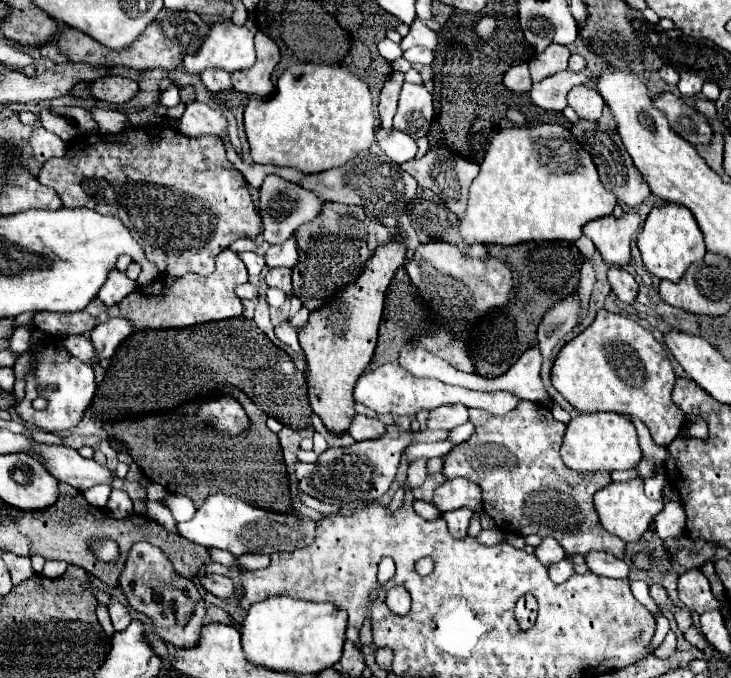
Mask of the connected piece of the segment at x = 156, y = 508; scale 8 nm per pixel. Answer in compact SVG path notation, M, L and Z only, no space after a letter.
M148 500L148 512L146 512L146 514L148 514L148 518L156 520L158 524L162 524L166 530L176 532L172 514L170 514L170 512L168 512L168 508L166 508L166 506L162 506L160 502L152 502L152 500Z

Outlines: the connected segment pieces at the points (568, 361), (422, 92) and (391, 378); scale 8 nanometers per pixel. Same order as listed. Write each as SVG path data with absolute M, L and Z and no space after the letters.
M600 310L596 320L558 354L552 368L554 388L578 412L616 412L640 418L658 446L668 446L682 430L686 416L672 402L676 374L664 346L636 320Z
M404 82L398 112L394 116L394 128L412 138L422 138L428 134L432 114L432 94L426 90L426 86Z
M398 360L386 362L382 366L366 372L364 376L360 376L356 386L354 386L354 398L356 398L356 402L372 408L378 414L394 414L394 416L418 414L422 410L430 412L430 410L444 406L444 404L464 404L466 408L480 408L480 410L486 410L490 414L506 414L520 402L520 398L516 398L514 394L508 394L508 392L494 392L494 394L472 392L472 390L444 384L436 378L412 376L408 370L404 370L400 366Z

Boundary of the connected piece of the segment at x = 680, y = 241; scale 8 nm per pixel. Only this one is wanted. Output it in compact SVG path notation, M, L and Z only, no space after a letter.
M662 204L658 208L652 208L644 222L642 234L638 236L638 250L642 254L644 268L660 280L670 282L678 282L686 274L690 264L698 262L706 254L704 238L696 224L696 218L688 212L688 208L678 204Z

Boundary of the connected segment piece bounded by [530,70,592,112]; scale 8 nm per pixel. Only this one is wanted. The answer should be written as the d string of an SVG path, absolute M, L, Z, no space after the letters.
M582 70L582 72L556 72L556 76L548 76L548 80L536 82L530 90L530 98L536 106L550 110L550 112L562 112L568 104L566 104L566 94L570 92L570 88L578 86L578 84L586 84L590 80L590 72Z

